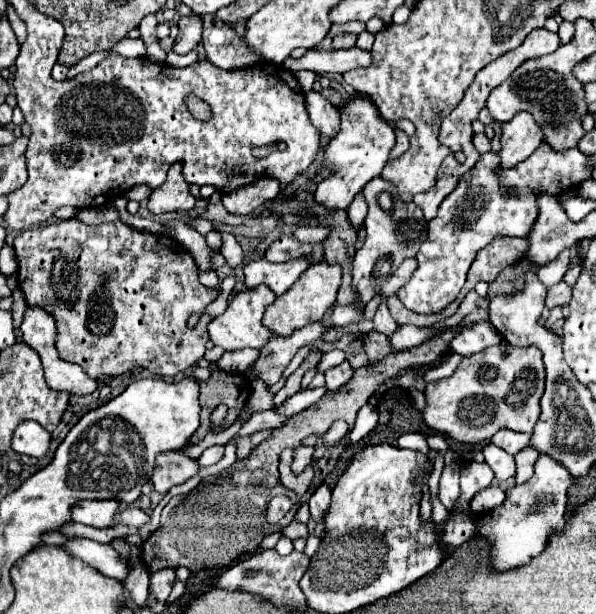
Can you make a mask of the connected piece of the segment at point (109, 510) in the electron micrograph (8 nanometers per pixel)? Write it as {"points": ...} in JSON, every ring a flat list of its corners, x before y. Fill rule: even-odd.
{"points":[[79,501,71,515,75,523,83,523,97,529,109,529,115,527,115,513,119,509,119,501]]}

